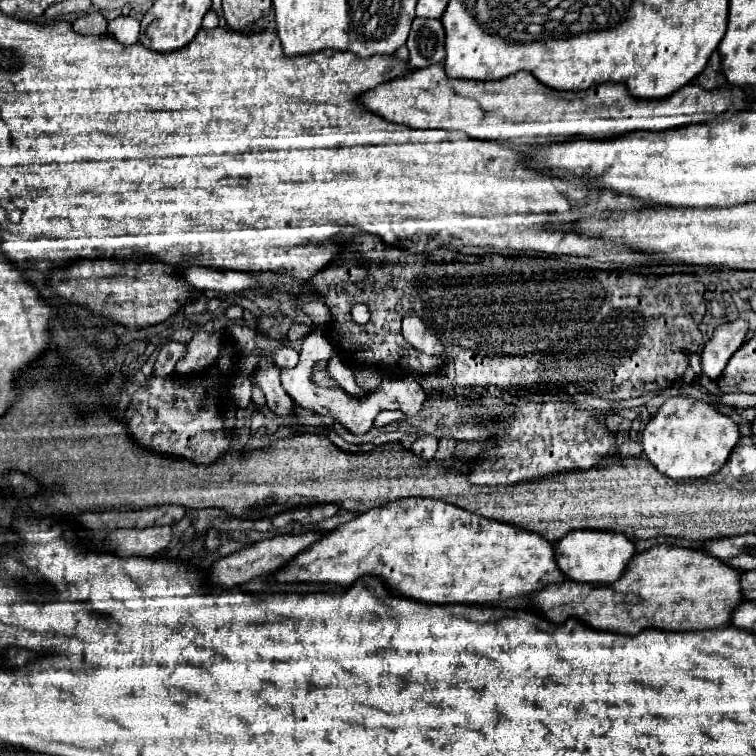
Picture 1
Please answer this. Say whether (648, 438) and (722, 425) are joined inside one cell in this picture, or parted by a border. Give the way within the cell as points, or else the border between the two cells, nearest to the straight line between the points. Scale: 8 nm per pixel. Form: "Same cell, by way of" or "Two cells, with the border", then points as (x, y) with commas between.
Same cell, by way of (697, 446)

